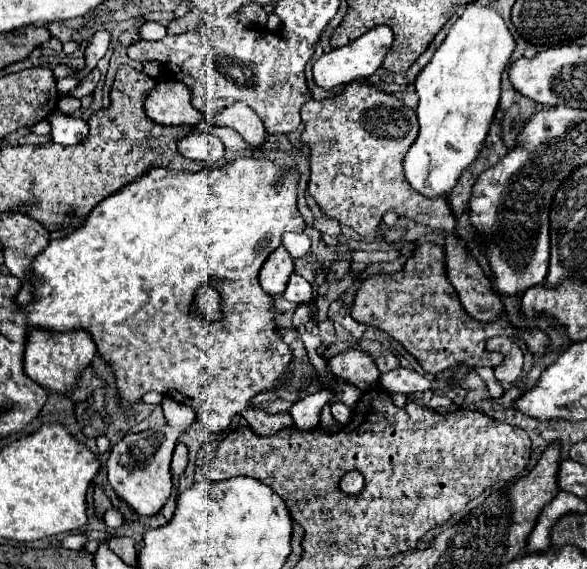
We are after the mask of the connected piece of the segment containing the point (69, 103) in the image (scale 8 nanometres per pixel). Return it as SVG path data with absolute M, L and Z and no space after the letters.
M62 96L60 102L58 102L58 110L62 114L74 114L80 108L82 108L82 102L78 98L74 98L74 96Z

